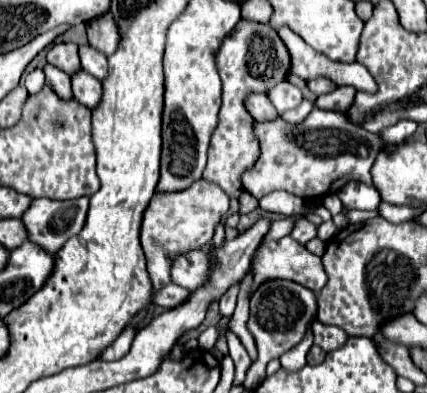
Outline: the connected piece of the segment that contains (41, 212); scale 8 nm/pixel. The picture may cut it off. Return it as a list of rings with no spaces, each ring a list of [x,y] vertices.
[[[37,198],[23,212],[21,222],[29,232],[29,242],[45,248],[45,252],[57,252],[71,236],[79,234],[87,218],[89,198],[77,200],[49,200]]]

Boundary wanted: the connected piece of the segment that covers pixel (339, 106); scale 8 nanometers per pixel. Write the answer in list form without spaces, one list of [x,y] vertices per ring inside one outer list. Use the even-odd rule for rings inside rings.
[[[339,86],[339,88],[335,88],[333,92],[321,94],[321,96],[317,98],[315,106],[317,106],[317,108],[321,108],[321,110],[345,112],[345,110],[351,106],[351,102],[353,102],[355,92],[357,92],[357,90],[355,90],[353,86]]]

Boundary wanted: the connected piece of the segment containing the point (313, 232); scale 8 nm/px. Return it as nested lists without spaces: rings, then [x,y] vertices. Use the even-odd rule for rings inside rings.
[[[307,218],[305,220],[297,220],[291,236],[293,238],[315,238],[317,236],[317,226],[313,222],[309,222]]]

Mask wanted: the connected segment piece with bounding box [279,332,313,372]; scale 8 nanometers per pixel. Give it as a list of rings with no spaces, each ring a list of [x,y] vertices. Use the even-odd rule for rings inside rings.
[[[309,332],[309,334],[303,338],[301,344],[297,344],[295,348],[291,348],[289,352],[285,352],[285,354],[279,358],[281,366],[283,366],[285,370],[291,370],[291,372],[303,368],[303,366],[305,366],[305,356],[307,356],[307,352],[309,352],[311,346],[313,346],[313,332]]]

